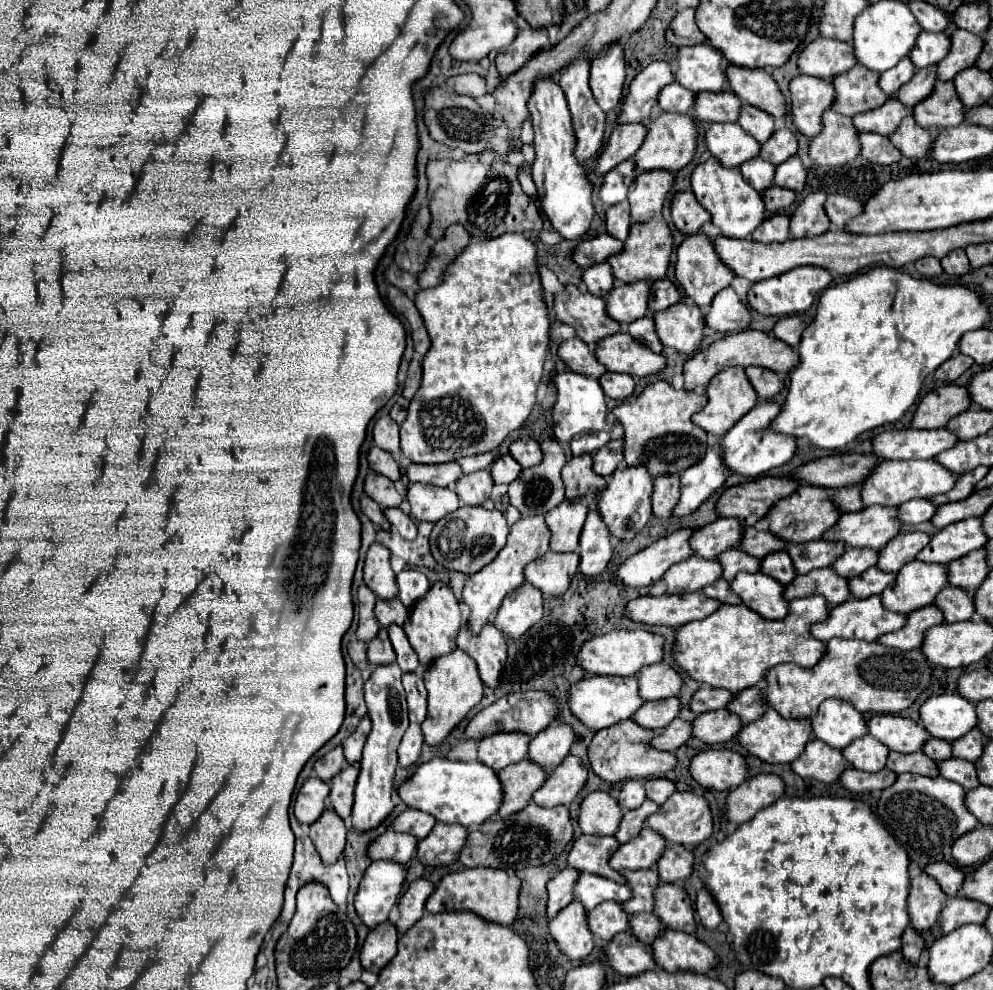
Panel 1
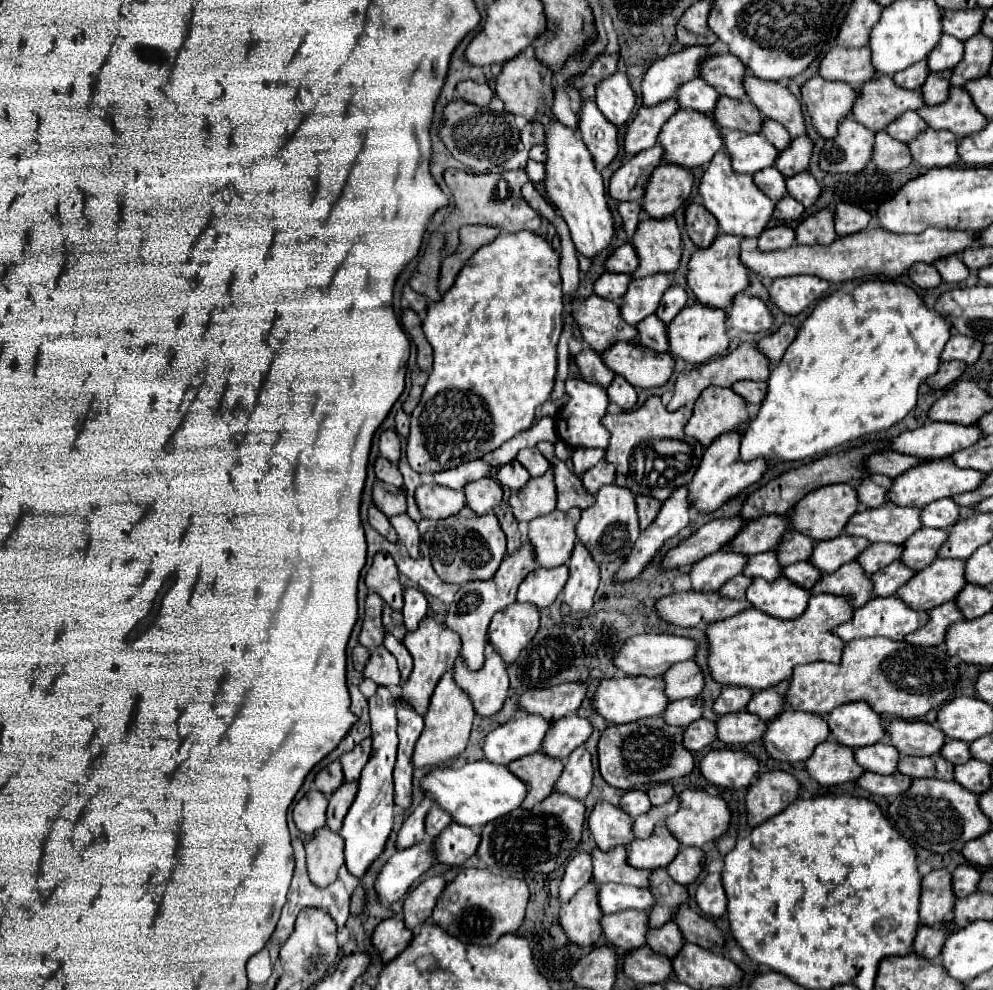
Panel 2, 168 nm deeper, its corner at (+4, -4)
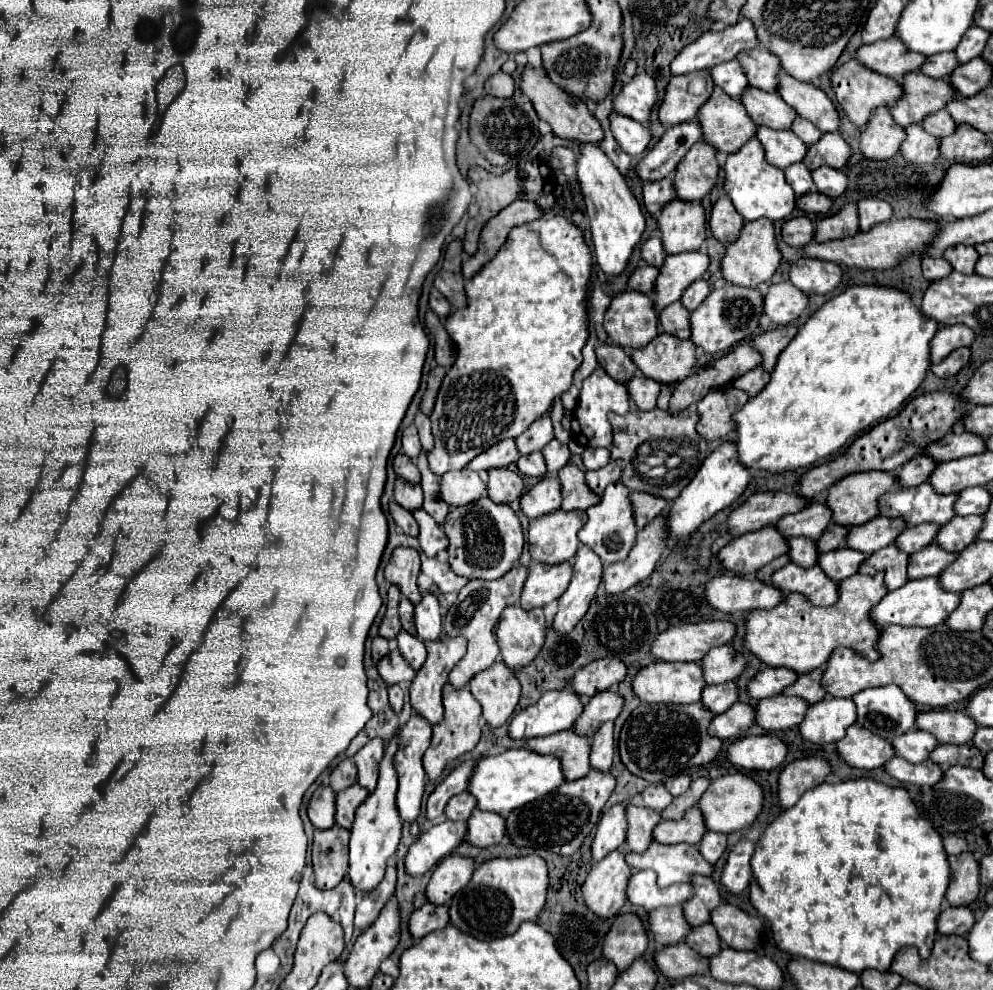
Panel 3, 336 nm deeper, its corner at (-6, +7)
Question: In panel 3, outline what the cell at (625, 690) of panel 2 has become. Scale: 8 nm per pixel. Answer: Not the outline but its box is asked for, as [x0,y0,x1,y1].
[633,662,707,704]

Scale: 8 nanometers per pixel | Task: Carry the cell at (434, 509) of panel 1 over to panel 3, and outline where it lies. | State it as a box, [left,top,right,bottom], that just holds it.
[441,470,487,506]

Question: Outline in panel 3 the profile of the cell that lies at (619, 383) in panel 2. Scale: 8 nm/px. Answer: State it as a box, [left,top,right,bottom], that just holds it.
[627,372,661,410]

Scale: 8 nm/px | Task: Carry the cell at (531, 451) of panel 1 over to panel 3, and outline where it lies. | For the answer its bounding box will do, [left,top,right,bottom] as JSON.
[543,440,571,474]

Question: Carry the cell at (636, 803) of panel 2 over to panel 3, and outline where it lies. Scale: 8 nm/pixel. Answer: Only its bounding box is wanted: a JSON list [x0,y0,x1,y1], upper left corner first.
[641,784,673,812]

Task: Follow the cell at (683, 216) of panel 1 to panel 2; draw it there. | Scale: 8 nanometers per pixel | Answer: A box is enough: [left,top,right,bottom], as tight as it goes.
[685,203,719,247]

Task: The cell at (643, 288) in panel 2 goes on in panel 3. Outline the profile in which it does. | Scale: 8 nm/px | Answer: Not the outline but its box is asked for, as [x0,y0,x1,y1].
[655,252,709,312]

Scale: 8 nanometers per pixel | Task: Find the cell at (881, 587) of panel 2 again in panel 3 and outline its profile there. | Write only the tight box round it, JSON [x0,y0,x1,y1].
[909,542,957,578]

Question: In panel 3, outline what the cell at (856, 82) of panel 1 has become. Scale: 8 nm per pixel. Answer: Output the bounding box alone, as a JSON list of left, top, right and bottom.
[891,72,957,124]

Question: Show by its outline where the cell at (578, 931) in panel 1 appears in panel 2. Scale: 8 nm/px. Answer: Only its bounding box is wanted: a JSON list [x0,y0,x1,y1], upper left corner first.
[559,883,603,947]

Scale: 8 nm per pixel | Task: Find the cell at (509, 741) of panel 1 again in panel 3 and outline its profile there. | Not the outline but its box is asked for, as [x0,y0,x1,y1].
[509,688,583,740]

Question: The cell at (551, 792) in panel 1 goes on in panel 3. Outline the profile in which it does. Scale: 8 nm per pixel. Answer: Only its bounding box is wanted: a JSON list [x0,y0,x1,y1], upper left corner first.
[591,722,613,772]

